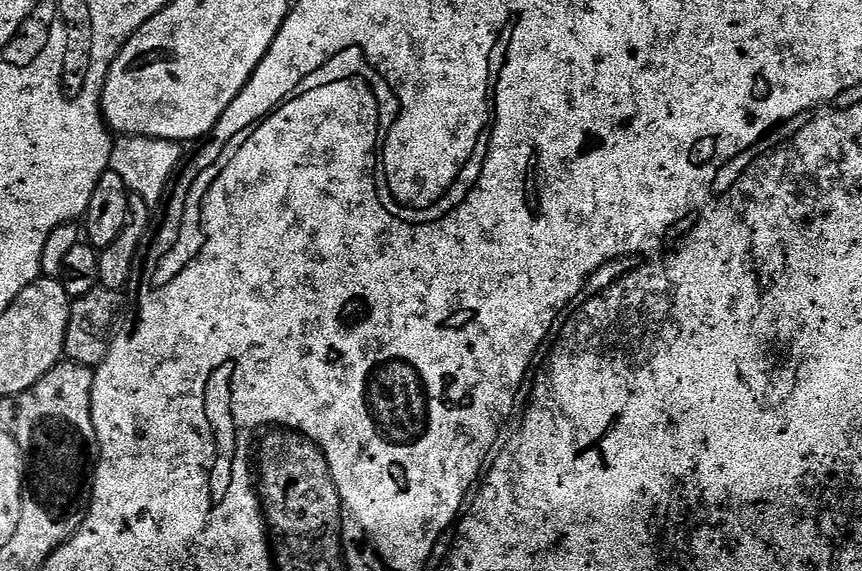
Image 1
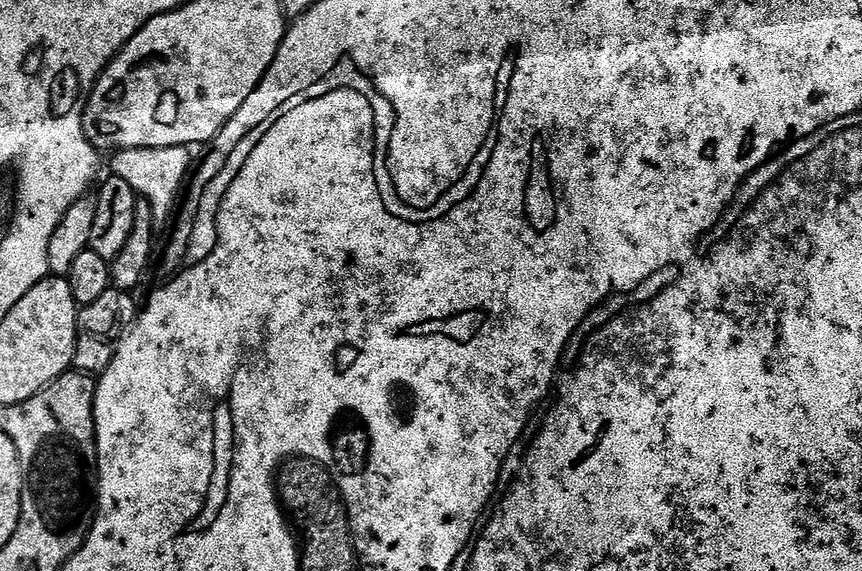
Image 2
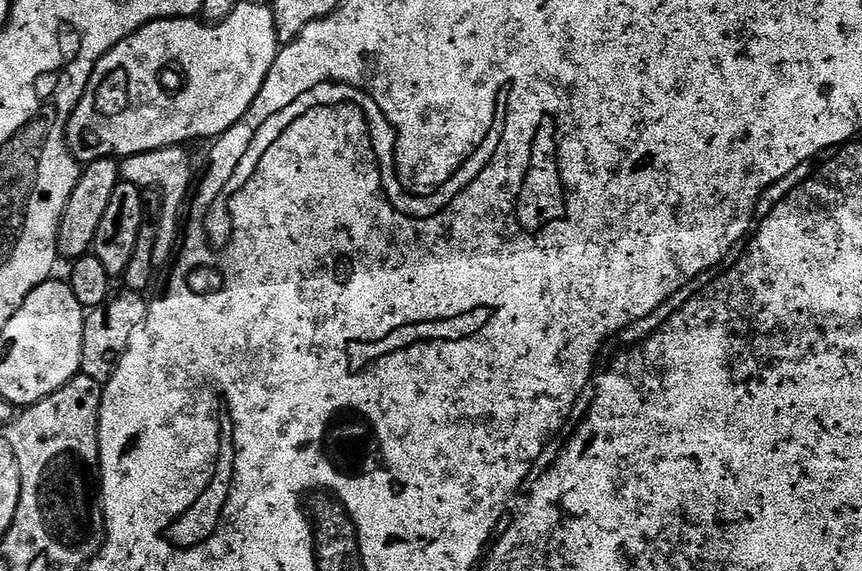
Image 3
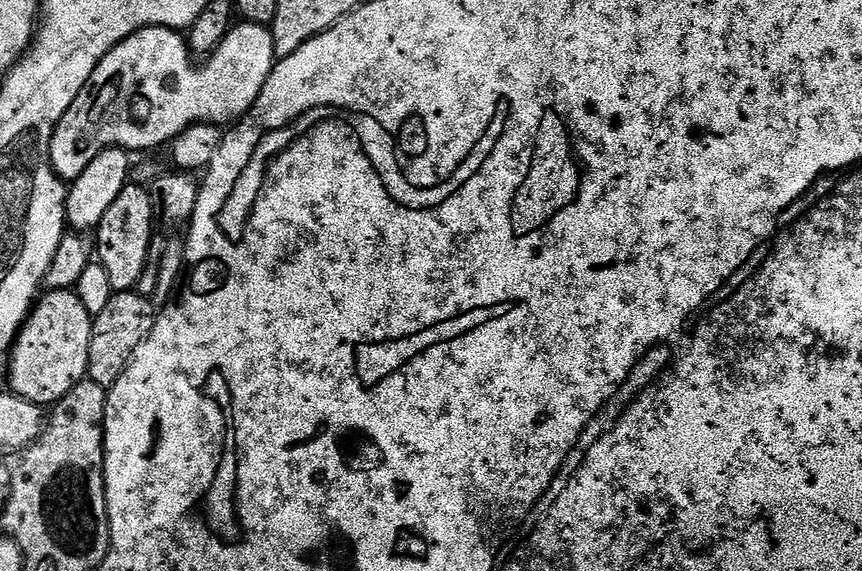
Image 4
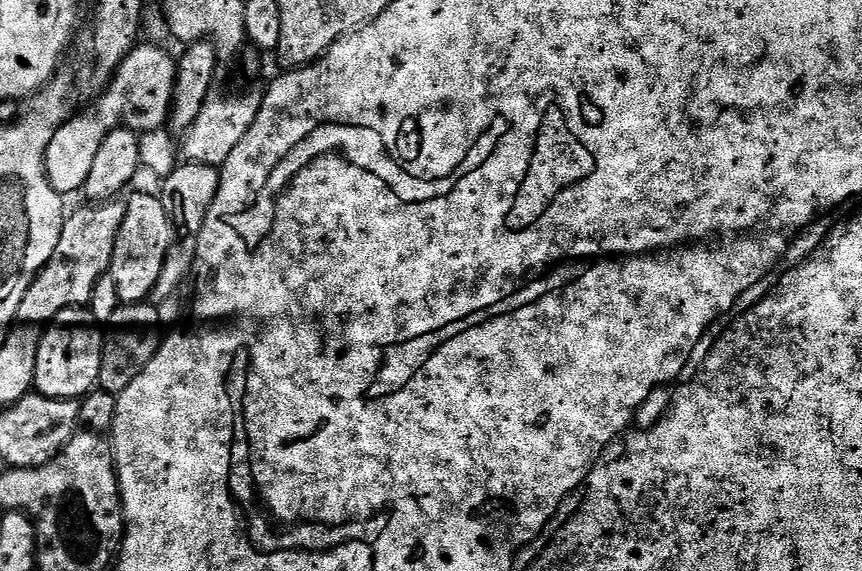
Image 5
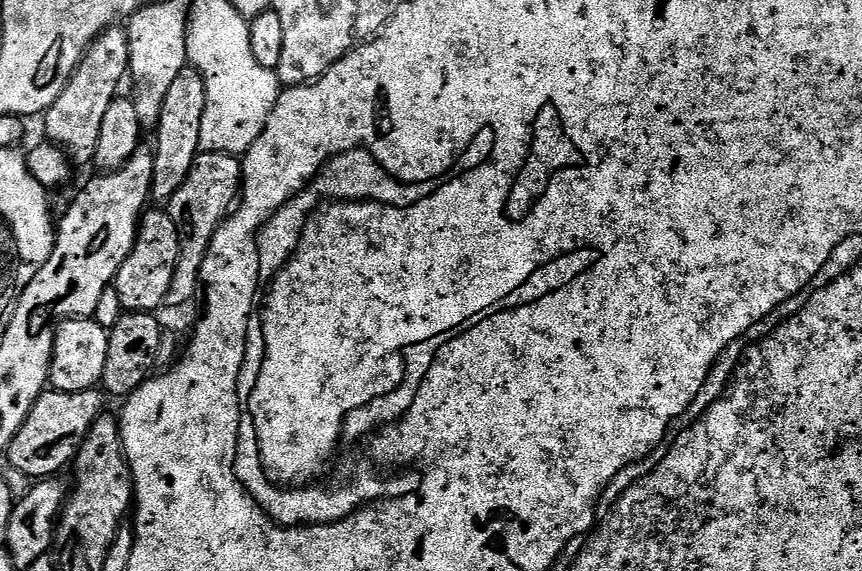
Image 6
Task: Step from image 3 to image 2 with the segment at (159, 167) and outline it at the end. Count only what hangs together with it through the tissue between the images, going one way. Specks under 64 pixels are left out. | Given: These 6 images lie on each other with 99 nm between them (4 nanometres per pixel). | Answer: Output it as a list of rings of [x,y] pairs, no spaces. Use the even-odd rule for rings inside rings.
[[[166,146],[165,148],[121,148],[113,155],[116,157],[112,160],[111,175],[123,178],[139,199],[150,202],[153,229],[160,230],[164,227],[167,229],[173,219],[174,209],[181,199],[182,189],[193,167],[192,156],[188,152],[191,151],[185,146]]]

